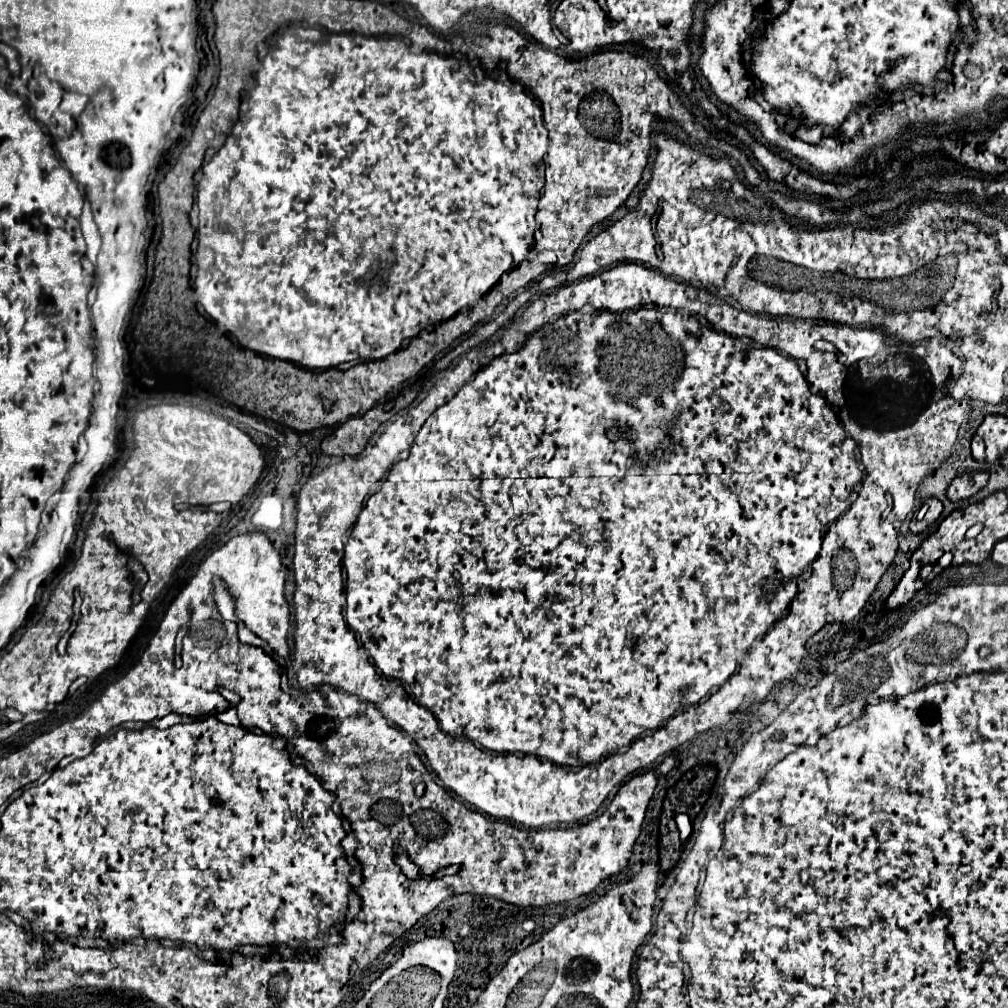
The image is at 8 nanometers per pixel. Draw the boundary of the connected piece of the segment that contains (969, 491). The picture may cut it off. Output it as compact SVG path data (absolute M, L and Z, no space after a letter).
M966 472L966 474L960 474L956 476L948 490L946 490L946 496L952 500L952 502L960 502L960 500L966 500L970 496L974 496L978 490L982 490L988 482L988 472Z

